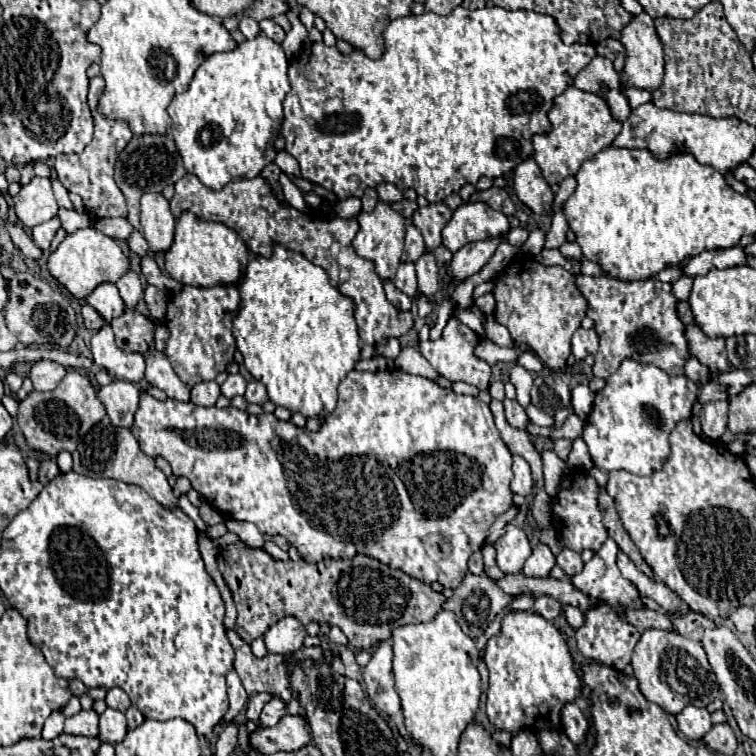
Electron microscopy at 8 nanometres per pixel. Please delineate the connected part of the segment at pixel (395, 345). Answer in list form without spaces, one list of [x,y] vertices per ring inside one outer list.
[[[388,338],[386,342],[382,342],[380,344],[380,354],[390,358],[390,360],[394,360],[400,354],[400,342],[398,342],[398,338]]]

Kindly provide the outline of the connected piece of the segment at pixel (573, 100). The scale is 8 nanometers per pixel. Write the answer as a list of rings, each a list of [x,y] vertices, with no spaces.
[[[568,86],[562,96],[554,100],[554,108],[548,114],[552,130],[546,136],[534,136],[534,160],[542,168],[542,174],[548,184],[560,184],[566,176],[578,172],[580,164],[600,150],[608,148],[612,140],[622,130],[622,124],[610,116],[608,104],[590,92],[582,92],[574,86]]]

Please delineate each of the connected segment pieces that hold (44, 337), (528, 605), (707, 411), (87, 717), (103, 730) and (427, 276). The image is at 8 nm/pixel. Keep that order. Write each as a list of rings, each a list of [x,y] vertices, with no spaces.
[[[30,272],[16,274],[16,278],[10,280],[10,288],[10,300],[4,308],[4,316],[8,330],[16,334],[18,342],[22,342],[24,346],[56,344],[60,348],[68,348],[72,338],[76,336],[76,312],[62,296],[62,292]]]
[[[523,595],[511,601],[507,606],[507,610],[508,611],[531,610],[532,606],[534,605],[534,600],[535,598],[532,598],[531,596]]]
[[[720,400],[720,402],[712,402],[706,404],[700,412],[700,424],[702,430],[708,438],[718,440],[724,430],[726,430],[726,420],[728,420],[728,402]]]
[[[80,710],[78,714],[66,718],[64,724],[66,734],[82,734],[82,736],[98,736],[98,714],[94,710]]]
[[[106,708],[104,714],[100,714],[100,738],[116,744],[120,740],[124,740],[128,728],[126,728],[126,718],[122,712],[114,710],[114,708]]]
[[[424,252],[424,256],[420,256],[420,260],[416,262],[416,274],[418,274],[418,290],[428,298],[432,298],[440,286],[440,274],[434,252]]]

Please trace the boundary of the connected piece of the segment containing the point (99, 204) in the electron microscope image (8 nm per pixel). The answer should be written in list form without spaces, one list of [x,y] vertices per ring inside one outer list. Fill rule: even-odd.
[[[102,76],[92,78],[90,88],[88,88],[88,106],[90,106],[92,118],[94,118],[94,138],[92,138],[92,142],[80,154],[60,154],[60,156],[56,156],[54,168],[58,172],[60,182],[66,186],[66,190],[82,196],[84,208],[90,216],[94,216],[94,218],[126,218],[128,216],[126,202],[124,202],[124,196],[122,196],[120,188],[114,182],[114,164],[118,160],[118,154],[130,142],[132,132],[130,132],[126,122],[108,120],[108,118],[104,118],[102,114],[96,112],[96,104],[98,104],[98,98],[102,96],[102,90],[104,90],[104,78]]]

